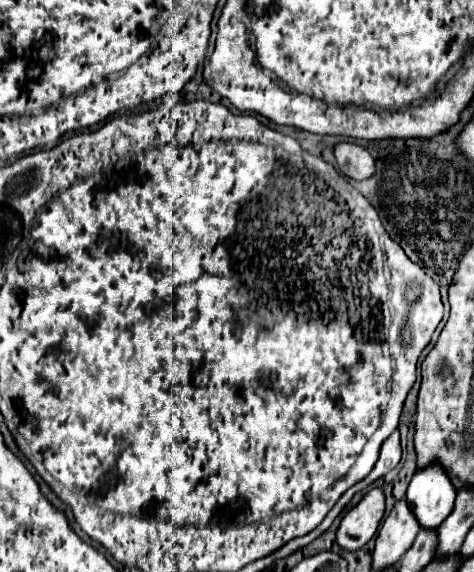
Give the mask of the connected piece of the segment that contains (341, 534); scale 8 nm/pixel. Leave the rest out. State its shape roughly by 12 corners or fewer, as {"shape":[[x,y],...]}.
{"shape":[[370,490],[340,522],[336,544],[364,548],[384,516],[384,492]]}

